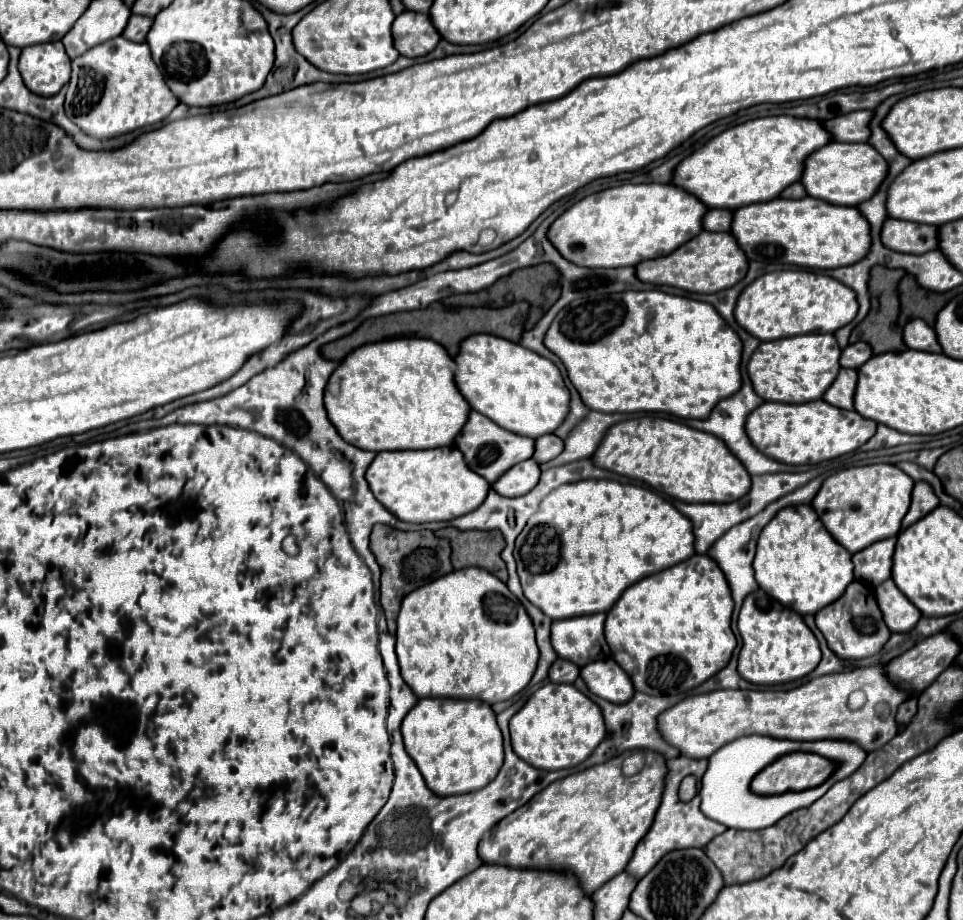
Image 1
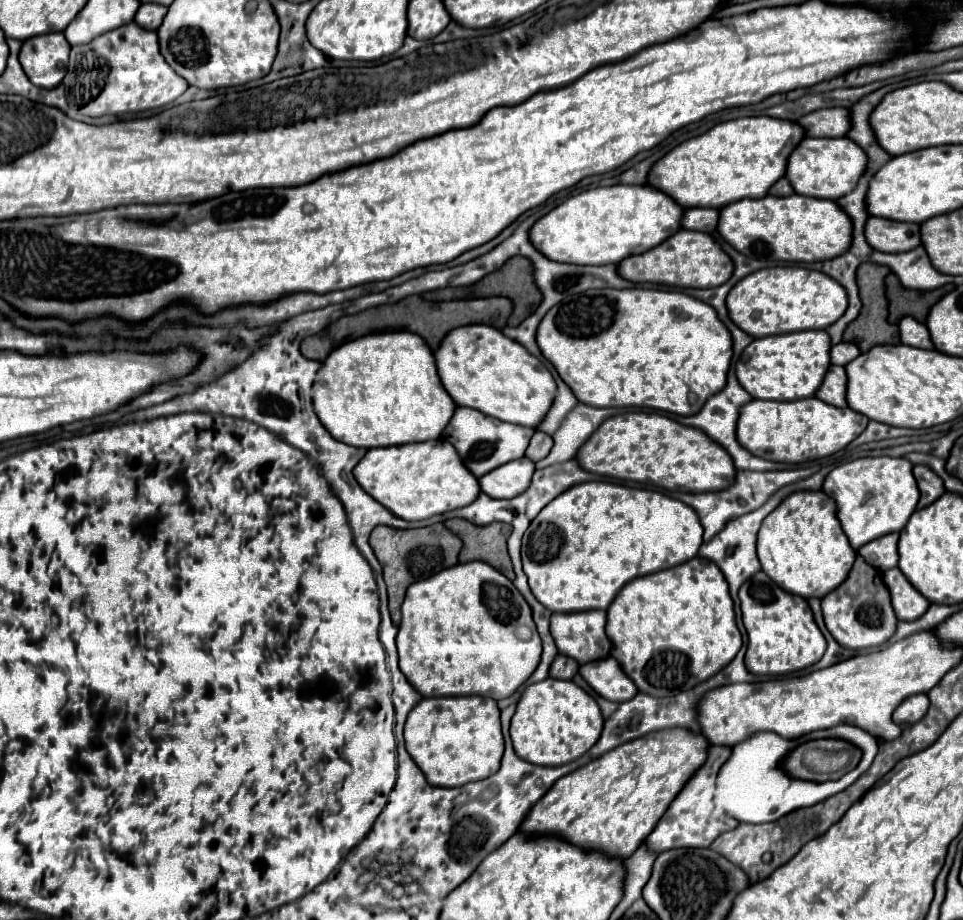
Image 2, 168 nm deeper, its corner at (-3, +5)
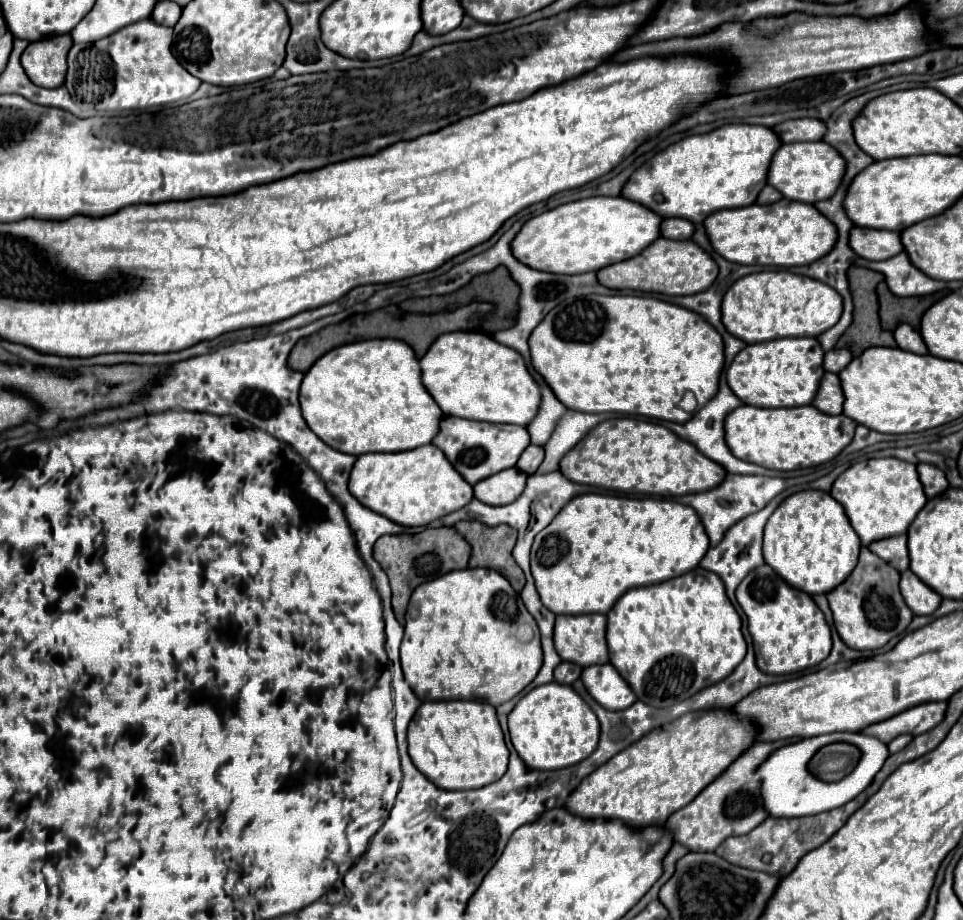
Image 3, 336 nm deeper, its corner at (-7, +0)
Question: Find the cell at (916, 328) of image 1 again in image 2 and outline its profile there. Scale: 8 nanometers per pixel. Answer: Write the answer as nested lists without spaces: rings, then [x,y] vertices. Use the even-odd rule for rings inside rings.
[[[903,317],[899,321],[899,335],[901,335],[901,343],[909,345],[909,347],[921,347],[921,349],[933,349],[929,331],[923,323],[915,321],[913,317]]]

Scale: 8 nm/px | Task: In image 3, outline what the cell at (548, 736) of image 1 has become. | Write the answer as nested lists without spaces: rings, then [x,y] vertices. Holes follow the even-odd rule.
[[[557,682],[527,692],[509,714],[509,736],[519,758],[533,770],[559,770],[591,756],[599,742],[599,720],[589,704],[571,688]]]

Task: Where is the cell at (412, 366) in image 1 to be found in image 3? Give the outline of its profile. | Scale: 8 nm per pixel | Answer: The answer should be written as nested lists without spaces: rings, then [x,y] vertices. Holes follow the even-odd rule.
[[[361,340],[333,348],[305,372],[301,384],[303,418],[331,448],[347,454],[403,452],[425,446],[443,418],[421,382],[421,366],[403,340]]]

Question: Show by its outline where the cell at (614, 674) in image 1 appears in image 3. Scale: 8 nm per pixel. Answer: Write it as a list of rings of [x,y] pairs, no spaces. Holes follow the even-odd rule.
[[[611,664],[583,668],[581,680],[587,692],[609,710],[625,710],[637,700],[629,684],[617,674],[617,670],[613,670]]]

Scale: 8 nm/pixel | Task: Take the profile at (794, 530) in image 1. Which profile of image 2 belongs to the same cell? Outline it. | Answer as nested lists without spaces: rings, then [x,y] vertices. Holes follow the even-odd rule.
[[[797,491],[771,511],[759,529],[757,555],[761,569],[793,595],[825,597],[845,581],[855,561],[855,551],[837,519],[835,501],[823,491]]]

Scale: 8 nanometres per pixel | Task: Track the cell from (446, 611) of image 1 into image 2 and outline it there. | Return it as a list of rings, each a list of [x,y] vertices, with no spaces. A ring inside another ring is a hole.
[[[471,561],[443,569],[441,573],[417,581],[407,589],[403,619],[397,633],[397,649],[403,675],[423,697],[481,695],[499,701],[513,695],[537,669],[541,639],[531,617],[531,607],[517,587],[489,563]]]

